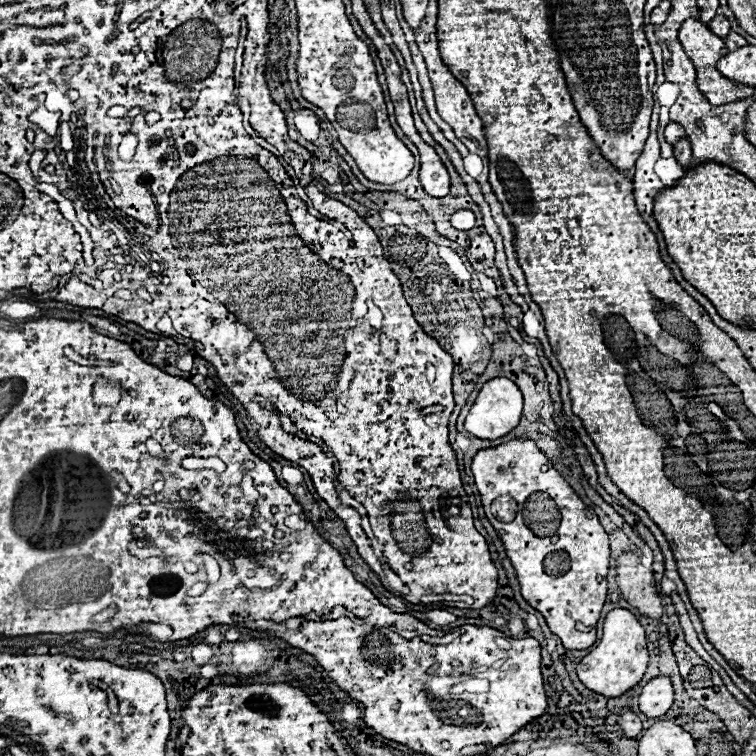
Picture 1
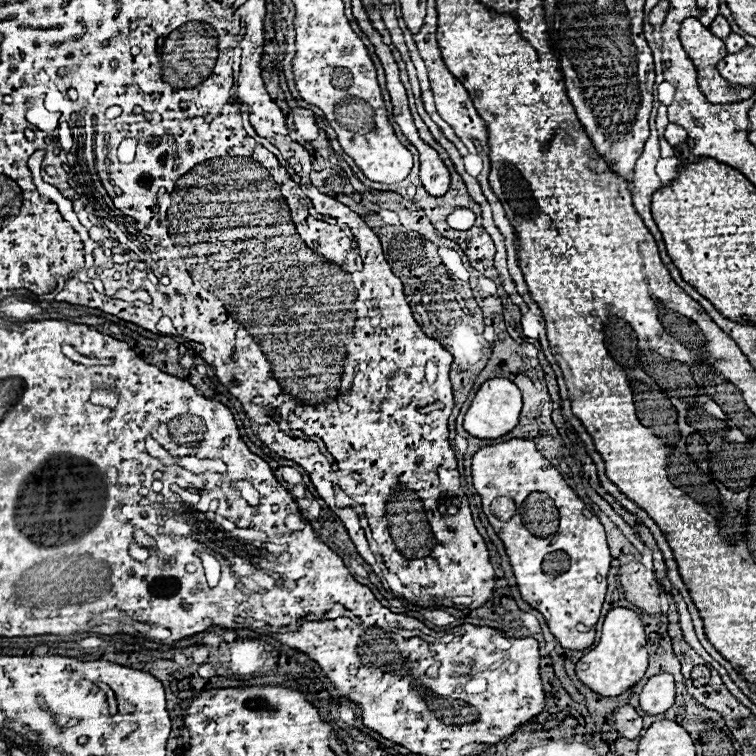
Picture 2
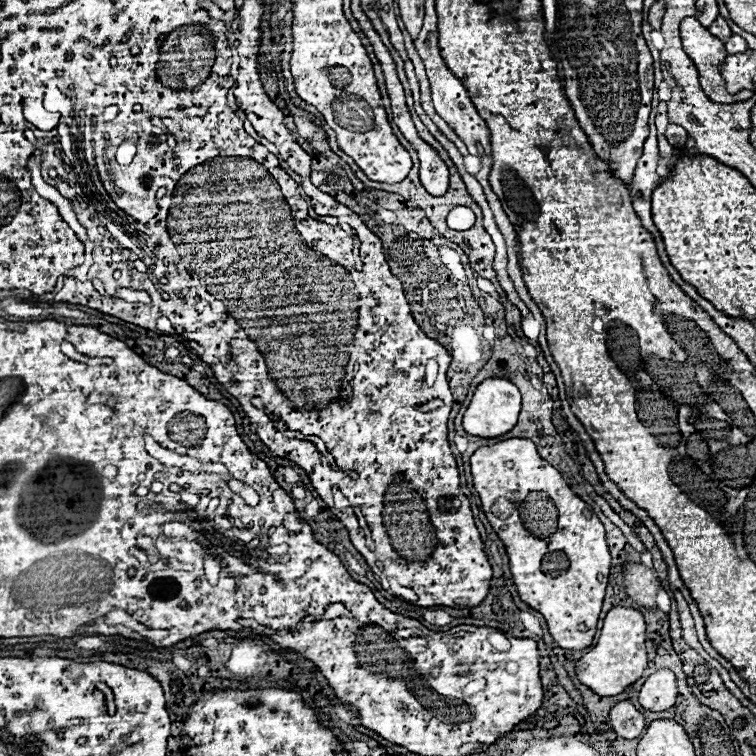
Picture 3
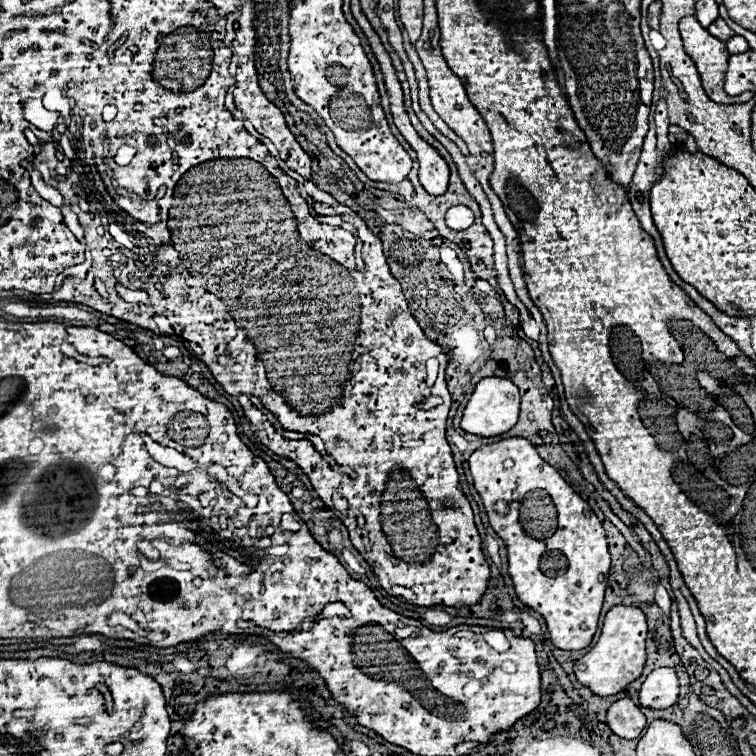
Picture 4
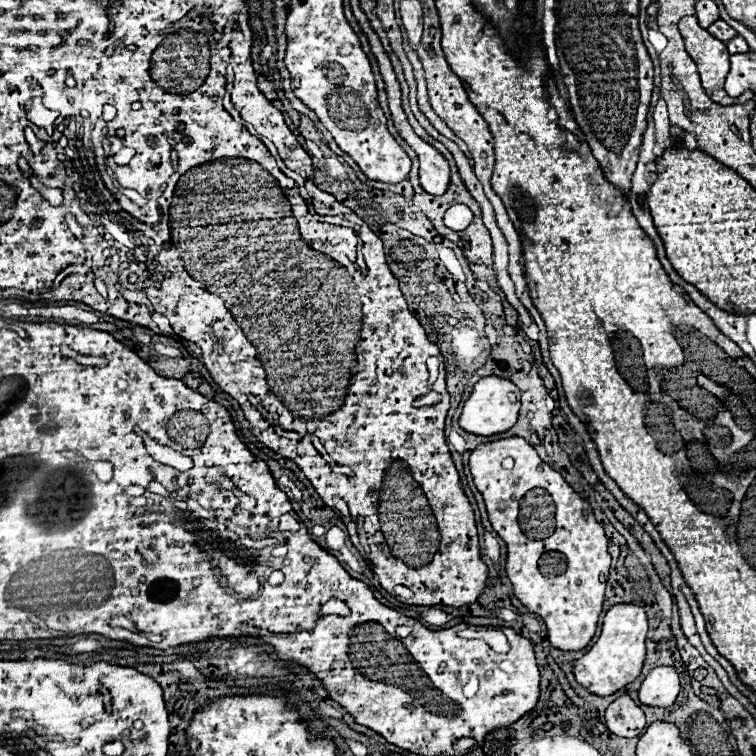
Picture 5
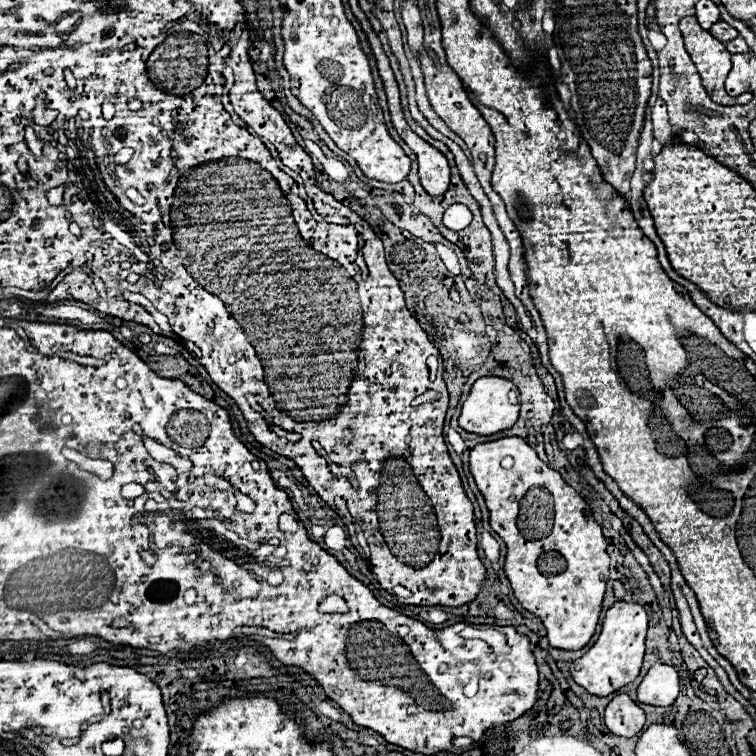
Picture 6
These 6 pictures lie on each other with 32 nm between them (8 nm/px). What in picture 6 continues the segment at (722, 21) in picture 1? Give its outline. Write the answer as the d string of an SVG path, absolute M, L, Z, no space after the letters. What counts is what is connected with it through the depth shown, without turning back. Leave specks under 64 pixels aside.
M722 20L710 28L710 34L712 34L716 40L720 40L720 42L728 42L728 40L734 40L734 38L738 36L738 32L736 32L730 24L726 24L726 22L722 22Z

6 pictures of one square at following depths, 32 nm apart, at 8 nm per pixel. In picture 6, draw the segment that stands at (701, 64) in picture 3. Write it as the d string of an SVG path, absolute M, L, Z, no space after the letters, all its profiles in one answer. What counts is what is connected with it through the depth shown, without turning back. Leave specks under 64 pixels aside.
M694 16L682 18L680 30L684 36L686 50L702 76L702 84L704 84L708 96L716 104L722 104L722 106L746 104L752 98L750 92L732 98L732 96L726 96L726 92L722 88L722 84L732 68L730 52L726 50L726 46L722 42L718 42L708 30L702 30Z

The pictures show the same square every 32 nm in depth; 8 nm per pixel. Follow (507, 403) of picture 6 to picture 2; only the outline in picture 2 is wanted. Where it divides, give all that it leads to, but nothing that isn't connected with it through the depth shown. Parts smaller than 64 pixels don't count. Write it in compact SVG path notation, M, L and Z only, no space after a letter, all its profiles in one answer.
M490 378L478 388L468 412L464 414L464 430L476 438L500 438L518 424L520 410L522 396L516 384L508 378Z

